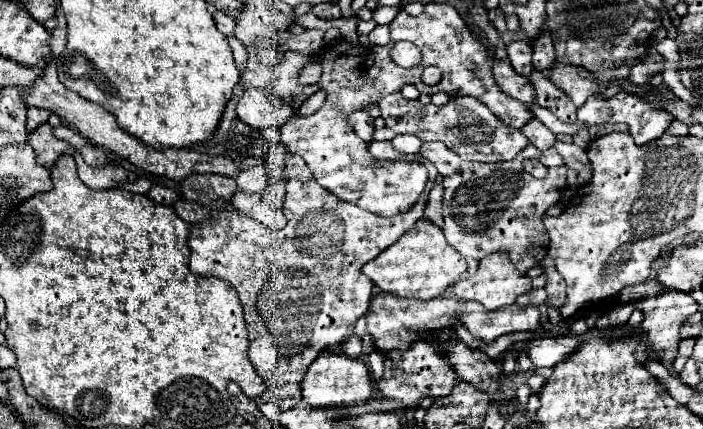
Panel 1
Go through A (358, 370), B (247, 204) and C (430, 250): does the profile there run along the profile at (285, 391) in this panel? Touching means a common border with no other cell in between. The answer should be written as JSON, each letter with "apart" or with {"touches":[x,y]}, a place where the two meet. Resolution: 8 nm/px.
{"A":{"touches":[319,354]},"B":{"touches":[260,221]},"C":{"touches":[382,251]}}

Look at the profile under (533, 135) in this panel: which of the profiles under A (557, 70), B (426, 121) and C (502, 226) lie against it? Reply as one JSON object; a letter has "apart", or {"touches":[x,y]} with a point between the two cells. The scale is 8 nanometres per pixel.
{"A":"apart","B":{"touches":[525,135]},"C":{"touches":[534,146]}}

